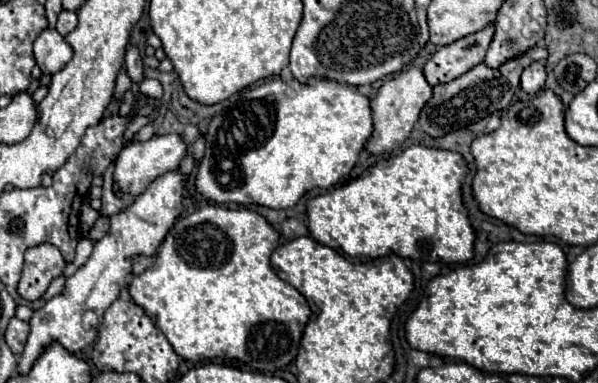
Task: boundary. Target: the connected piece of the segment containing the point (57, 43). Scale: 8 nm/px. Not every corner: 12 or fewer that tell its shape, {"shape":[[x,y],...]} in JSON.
{"shape":[[56,29],[34,41],[42,76],[54,75],[72,59],[72,47]]}

